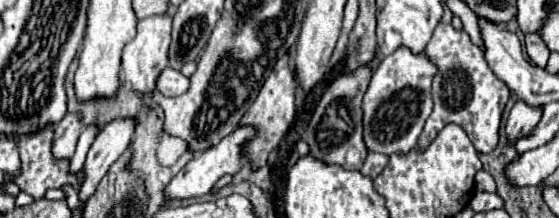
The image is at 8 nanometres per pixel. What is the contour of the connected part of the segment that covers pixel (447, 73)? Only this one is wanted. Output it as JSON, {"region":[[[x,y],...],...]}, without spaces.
{"region":[[[439,23],[423,53],[437,67],[437,75],[431,83],[433,111],[423,125],[423,133],[419,135],[419,147],[425,149],[435,139],[439,129],[447,123],[455,123],[465,129],[479,153],[493,151],[499,141],[499,123],[503,107],[509,99],[509,89],[491,71],[483,51],[471,43],[465,31],[457,31],[449,23]]]}

